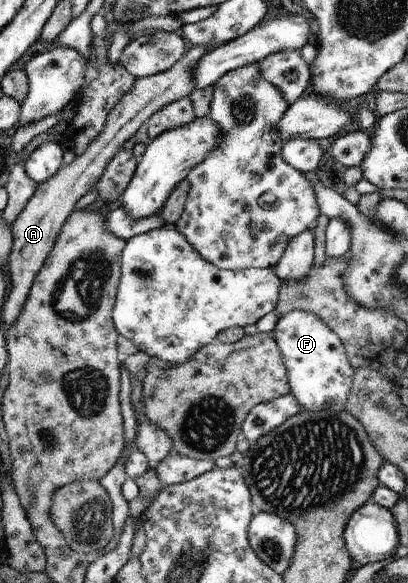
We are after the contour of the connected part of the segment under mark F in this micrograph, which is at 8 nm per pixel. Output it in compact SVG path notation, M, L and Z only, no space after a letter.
M291 310L278 317L273 336L286 366L290 392L299 402L300 410L345 410L354 368L339 336L323 320L305 310Z

